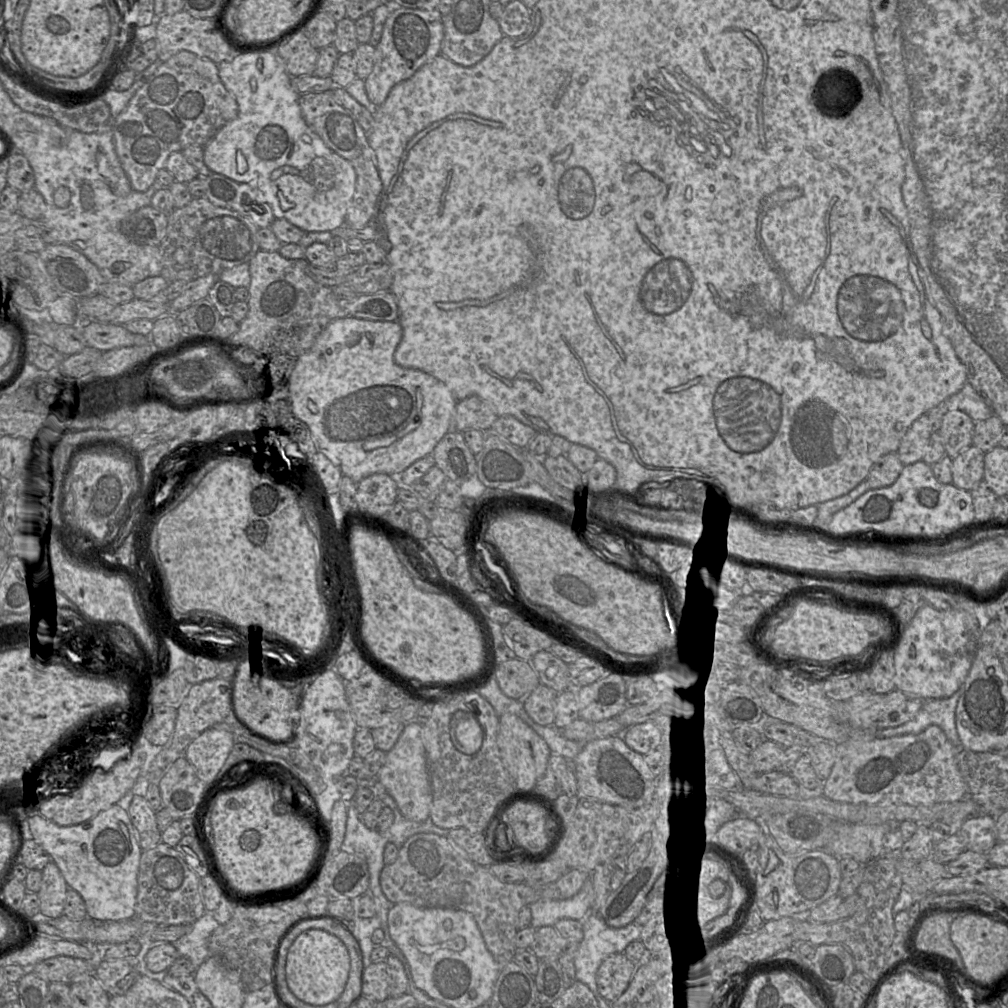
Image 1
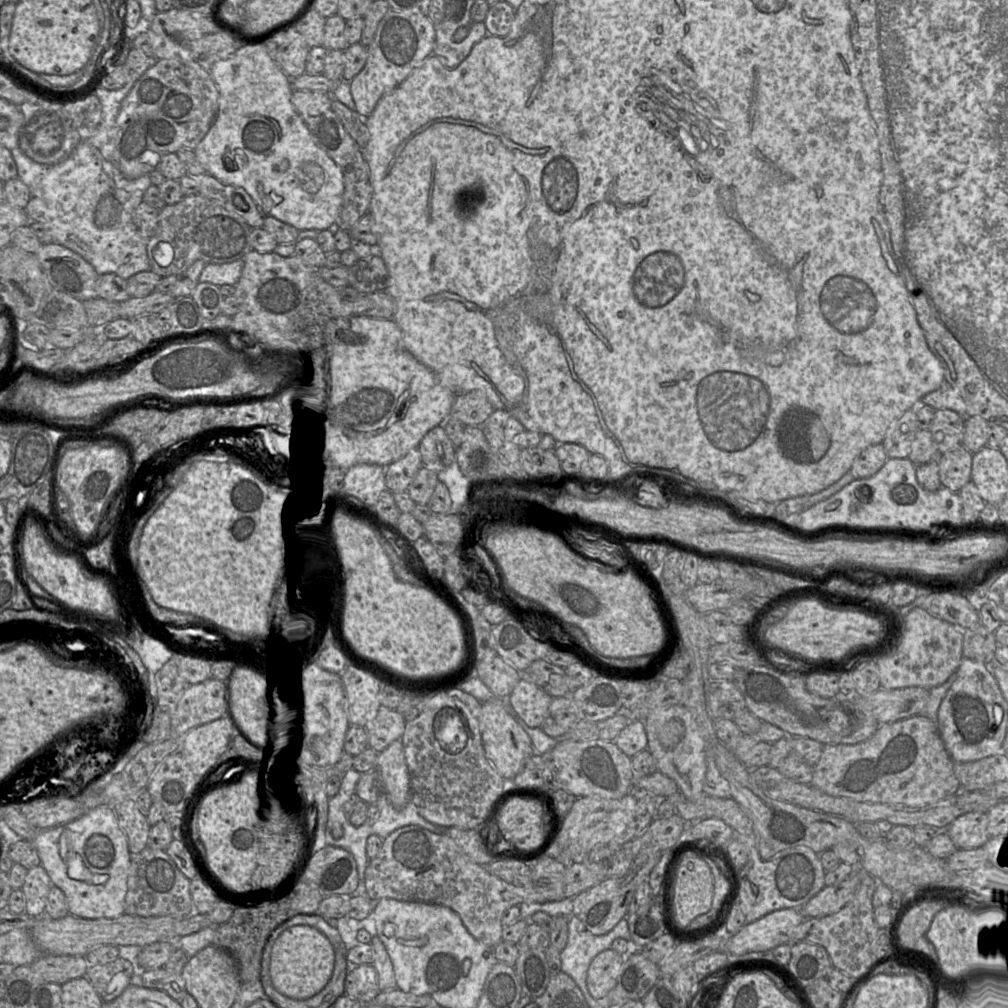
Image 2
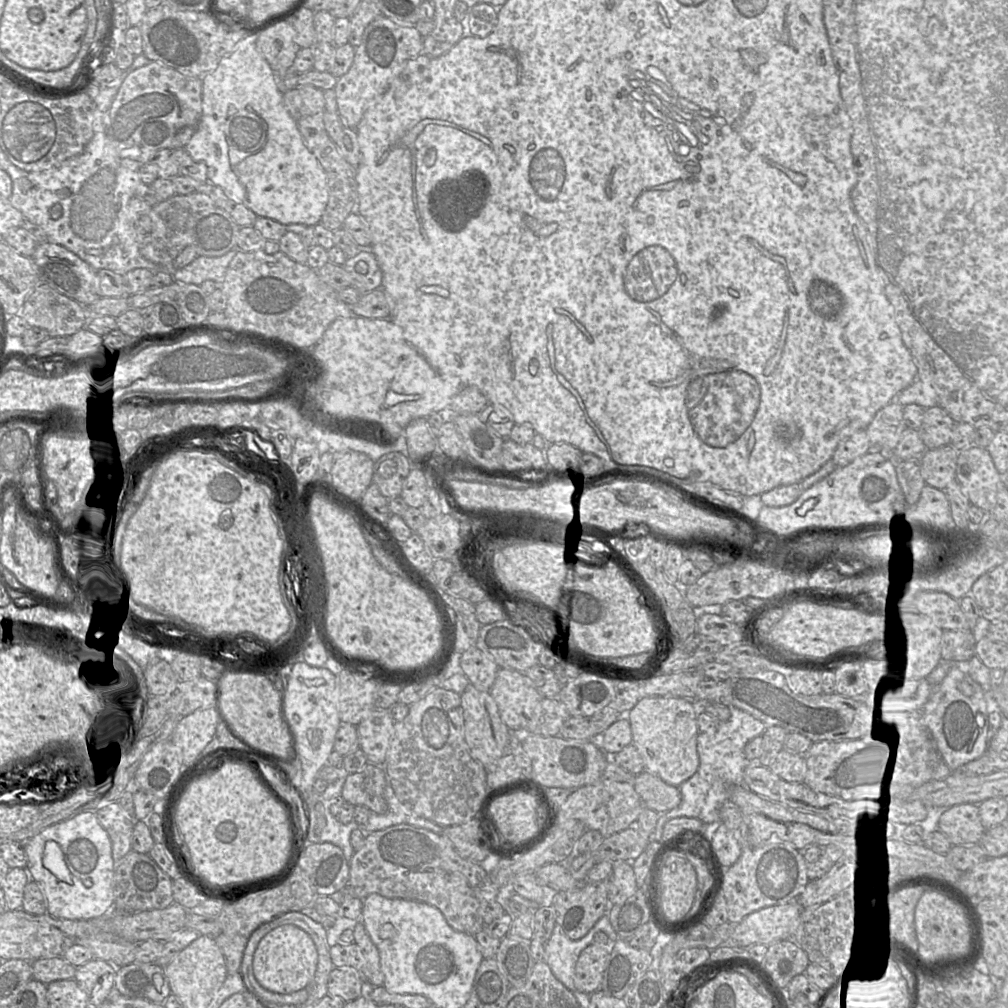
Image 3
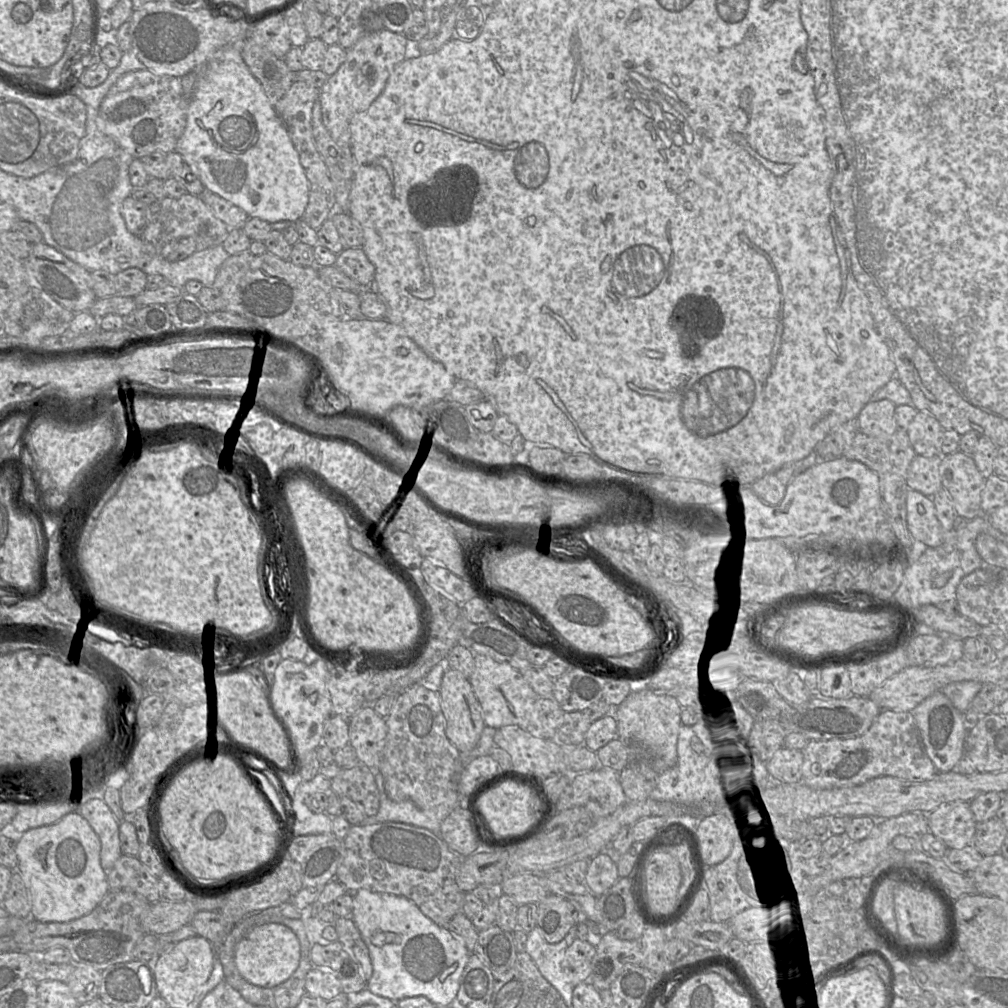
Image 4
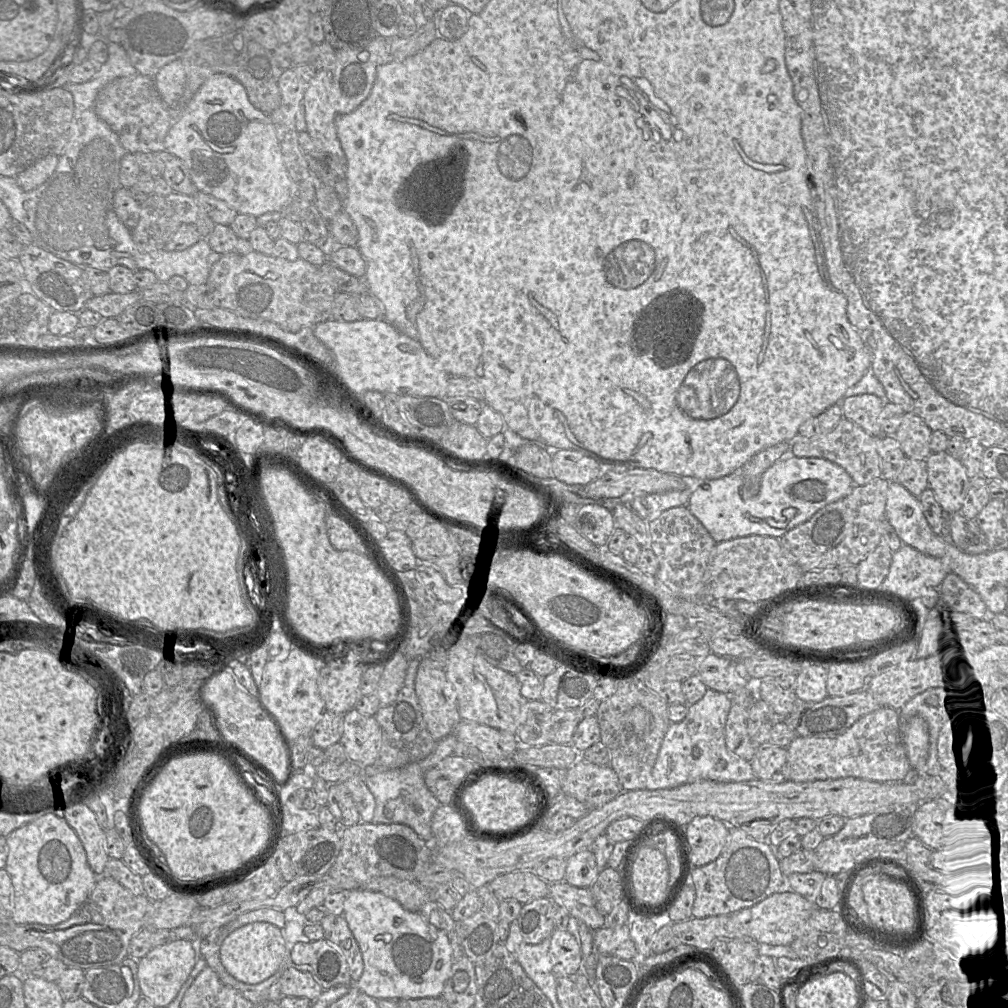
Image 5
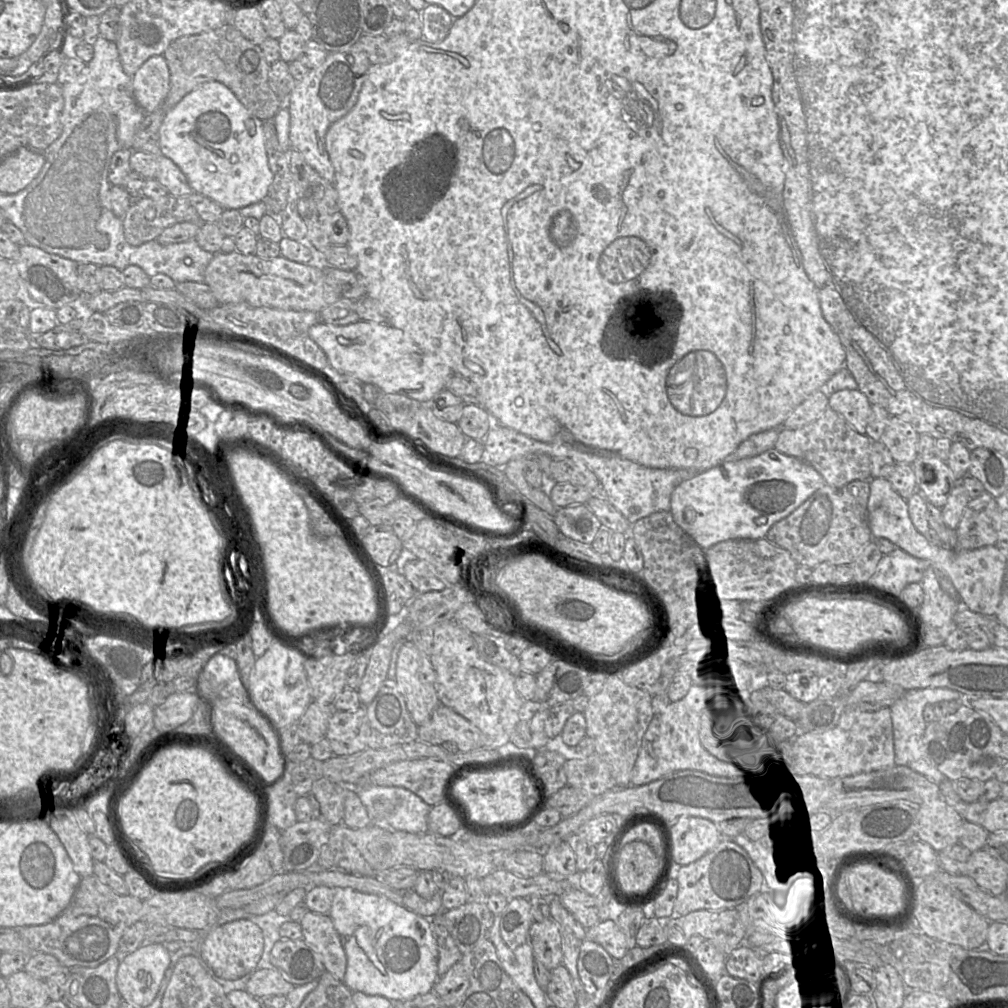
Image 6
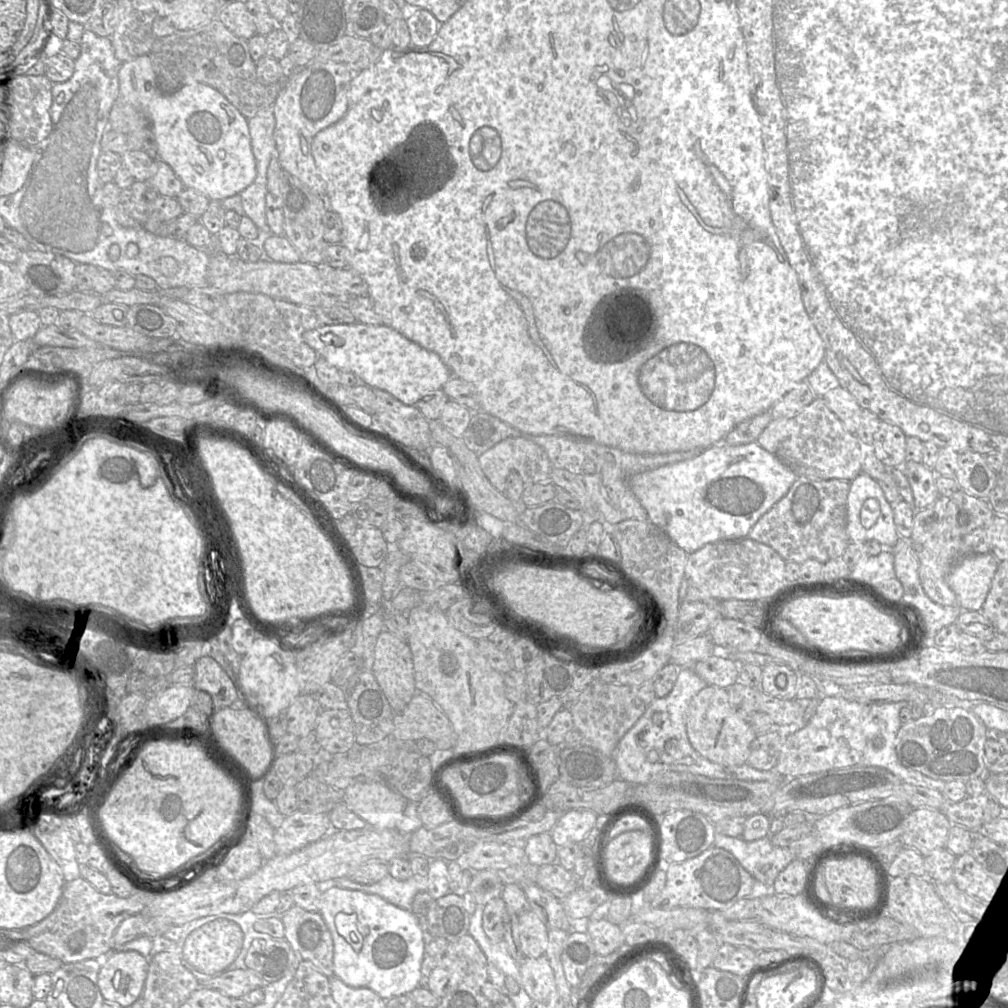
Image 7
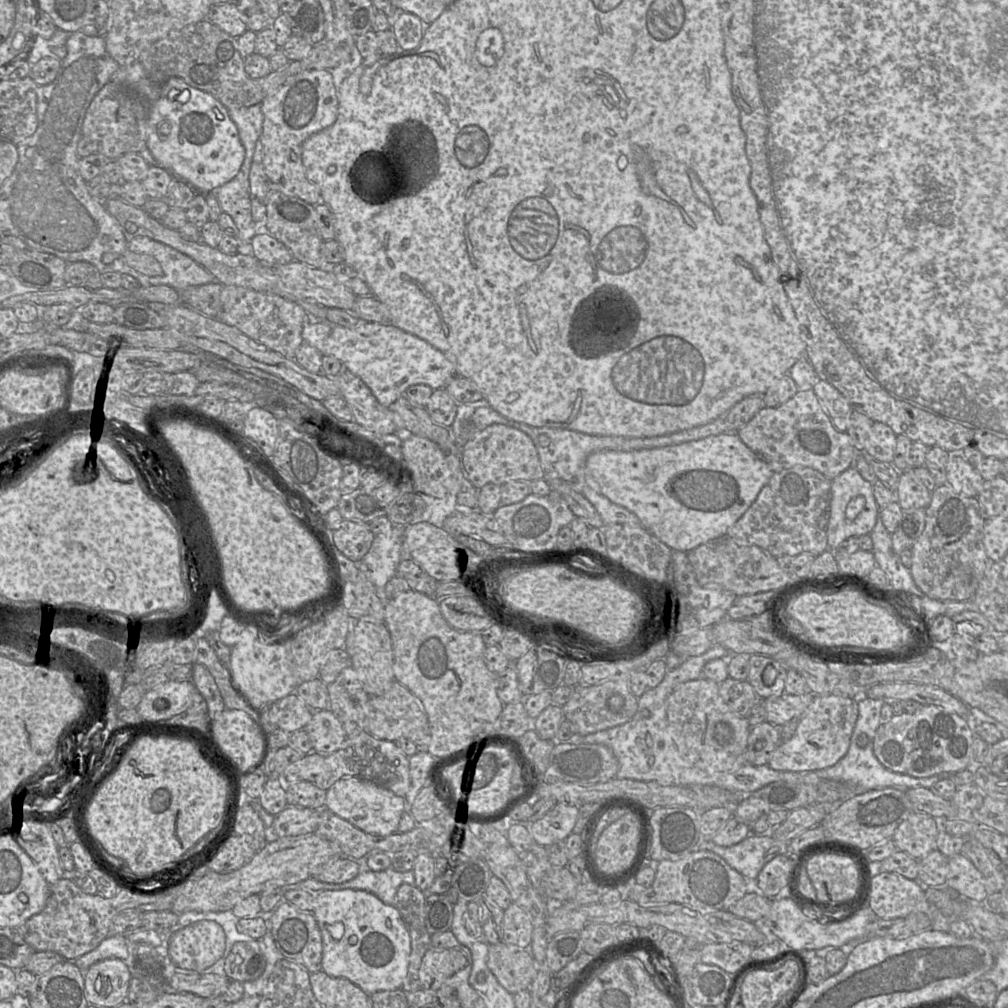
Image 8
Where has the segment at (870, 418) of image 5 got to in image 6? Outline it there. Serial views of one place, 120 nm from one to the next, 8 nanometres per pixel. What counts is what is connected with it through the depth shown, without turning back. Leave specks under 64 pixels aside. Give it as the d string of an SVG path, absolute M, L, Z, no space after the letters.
M840 390L834 392L828 397L828 404L857 432L861 434L866 433L872 404L860 390Z

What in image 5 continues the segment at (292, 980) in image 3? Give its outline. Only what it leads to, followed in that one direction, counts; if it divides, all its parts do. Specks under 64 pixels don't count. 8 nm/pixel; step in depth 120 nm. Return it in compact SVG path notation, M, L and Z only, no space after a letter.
M253 922L232 931L221 943L219 956L225 970L245 984L259 984L274 975L284 963L285 940L281 928L268 922Z

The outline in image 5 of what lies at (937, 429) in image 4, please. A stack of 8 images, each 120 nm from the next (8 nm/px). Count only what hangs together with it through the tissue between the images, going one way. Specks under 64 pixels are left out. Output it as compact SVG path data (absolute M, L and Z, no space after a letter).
M904 413L894 434L905 456L911 459L927 459L930 454L932 430L922 418L913 413Z

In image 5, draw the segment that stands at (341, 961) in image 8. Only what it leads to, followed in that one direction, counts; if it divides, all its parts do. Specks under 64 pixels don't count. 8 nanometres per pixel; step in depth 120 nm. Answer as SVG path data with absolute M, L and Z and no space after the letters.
M344 891L342 916L361 951L363 972L355 987L375 1000L421 999L440 997L455 961L446 932L430 924L419 912L405 909L396 900L376 891Z

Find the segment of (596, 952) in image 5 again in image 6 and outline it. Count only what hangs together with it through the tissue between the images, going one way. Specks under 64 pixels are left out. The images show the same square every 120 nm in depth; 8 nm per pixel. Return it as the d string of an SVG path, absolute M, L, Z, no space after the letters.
M602 920L587 929L586 940L602 946L615 959L621 959L629 950L629 939L614 920Z

